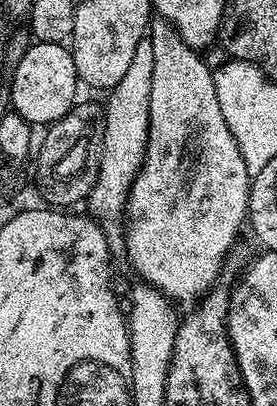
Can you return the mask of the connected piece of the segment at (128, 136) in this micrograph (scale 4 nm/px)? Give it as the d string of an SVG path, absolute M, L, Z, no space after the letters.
M144 36L137 44L137 52L133 52L133 64L129 64L125 76L121 76L119 83L106 95L107 102L105 101L101 123L101 149L98 151L99 171L91 195L85 200L90 217L102 223L108 239L111 240L124 237L125 230L120 223L125 218L127 193L143 166L143 157L147 151L149 88L152 80L153 44L150 37Z

